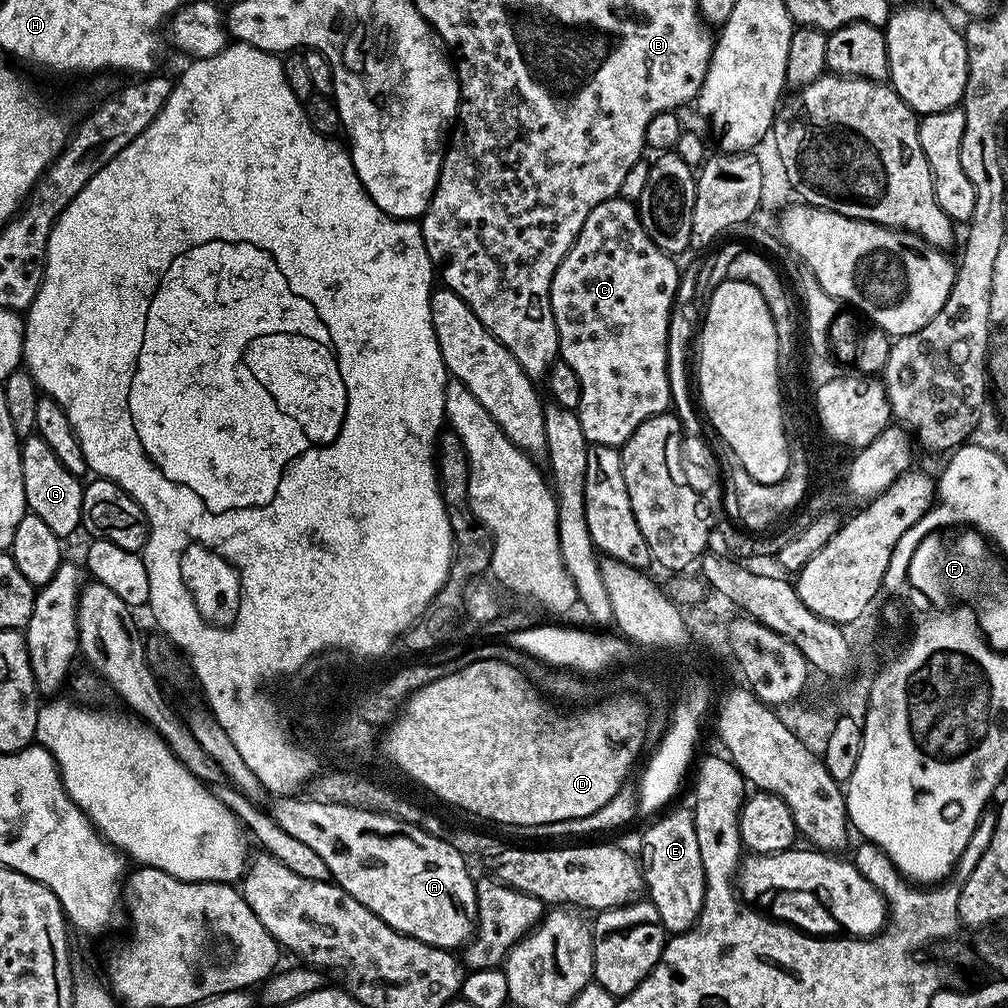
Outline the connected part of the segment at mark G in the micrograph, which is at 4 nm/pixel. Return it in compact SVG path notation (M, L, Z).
M35 434L23 437L20 446L20 461L22 462L22 490L24 491L24 503L31 515L42 518L50 530L61 538L67 538L75 528L81 527L82 498L84 497L84 484L81 477L70 474L54 450L46 446L46 442Z

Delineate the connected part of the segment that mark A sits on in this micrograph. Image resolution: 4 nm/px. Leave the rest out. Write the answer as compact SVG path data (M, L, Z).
M277 795L270 804L270 815L277 826L310 846L329 867L329 874L346 894L358 898L366 910L378 914L386 926L418 938L430 946L460 950L476 931L476 884L468 877L469 861L454 846L439 836L432 836L425 828L400 819L388 810L353 808L351 804L333 804L319 798L299 800L299 795Z

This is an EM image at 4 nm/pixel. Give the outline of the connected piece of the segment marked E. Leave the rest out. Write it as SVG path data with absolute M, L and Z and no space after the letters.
M685 807L666 815L653 819L653 824L644 832L642 871L646 896L658 910L660 925L665 933L675 934L693 928L698 922L698 914L702 914L704 871L691 811Z

